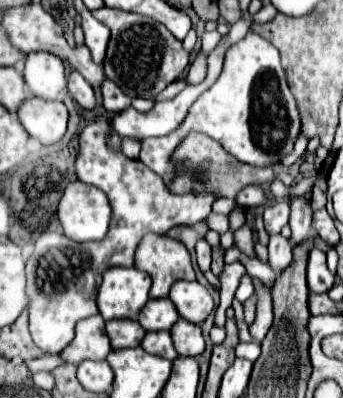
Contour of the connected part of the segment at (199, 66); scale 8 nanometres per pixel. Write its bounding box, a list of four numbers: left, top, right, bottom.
[186,50,208,84]

